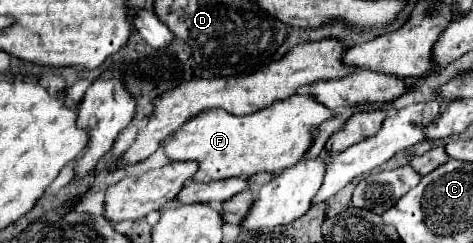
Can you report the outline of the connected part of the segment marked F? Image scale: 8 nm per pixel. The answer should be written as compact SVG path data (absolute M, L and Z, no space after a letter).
M295 93L243 117L223 109L211 109L199 113L177 129L163 149L173 161L199 161L199 171L193 179L201 183L227 177L251 177L261 171L277 173L305 157L307 149L313 145L315 129L321 121L331 119L331 115L333 111L327 111L327 107L315 101L309 93Z

